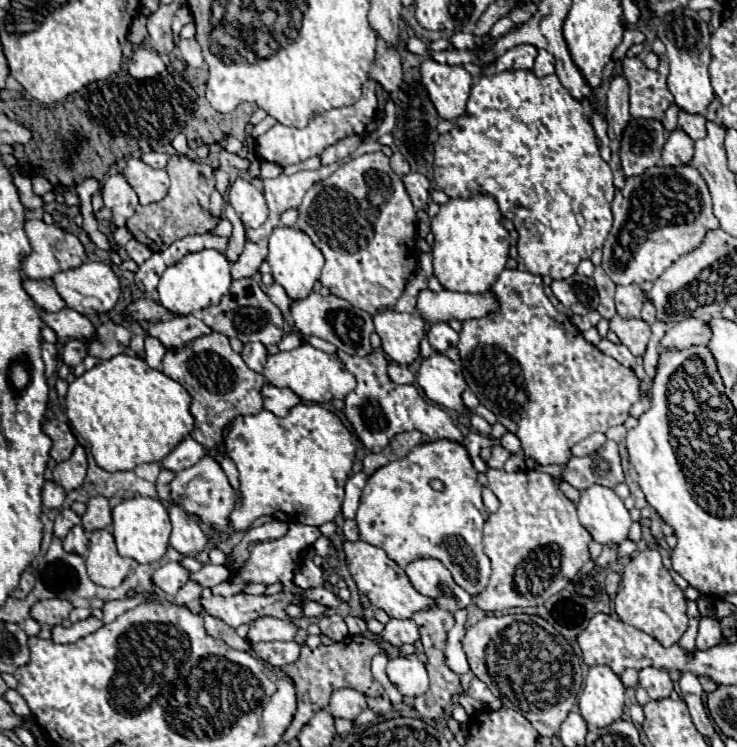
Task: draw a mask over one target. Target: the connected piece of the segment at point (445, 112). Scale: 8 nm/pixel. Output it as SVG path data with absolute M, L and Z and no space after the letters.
M426 60L420 72L440 118L456 120L466 114L466 100L470 98L474 78L462 66Z

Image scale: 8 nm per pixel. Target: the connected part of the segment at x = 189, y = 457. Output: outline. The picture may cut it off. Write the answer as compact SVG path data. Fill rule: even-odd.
M186 436L164 460L162 460L162 466L172 470L172 472L180 472L184 468L190 468L194 466L202 456L206 456L208 450L198 444L192 436Z

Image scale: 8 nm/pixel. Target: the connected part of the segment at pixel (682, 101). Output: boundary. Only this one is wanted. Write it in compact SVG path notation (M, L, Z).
M678 8L678 12L670 12L662 18L658 26L658 38L666 46L666 58L670 64L668 74L668 90L674 96L674 104L678 104L684 112L698 112L706 114L706 108L714 100L714 90L710 84L710 26L704 22L698 12L690 8Z

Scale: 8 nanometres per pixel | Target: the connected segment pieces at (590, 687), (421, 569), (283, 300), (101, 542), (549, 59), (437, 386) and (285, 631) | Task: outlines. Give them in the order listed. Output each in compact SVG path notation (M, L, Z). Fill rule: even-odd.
M590 666L578 706L582 718L594 726L604 728L622 716L624 684L610 666Z
M418 558L410 562L404 570L412 586L420 594L430 596L440 608L454 612L456 608L470 606L472 596L454 582L454 578L450 576L450 570L440 560Z
M272 284L272 286L268 286L268 296L270 296L270 300L284 312L284 314L288 314L288 308L290 308L290 298L286 296L286 292L284 292L284 288L280 286L280 284Z
M94 530L90 532L88 540L90 540L88 544L90 552L86 558L86 568L92 582L106 588L120 586L130 572L132 560L118 554L114 536L108 530Z
M538 50L538 56L536 56L536 62L534 62L532 72L538 78L544 78L548 74L554 74L554 56L548 54L546 50Z
M432 352L432 356L422 358L416 380L432 402L468 414L460 398L460 394L466 388L466 382L462 378L462 368L460 364L452 362L446 354Z
M272 616L266 618L258 618L254 620L254 624L250 624L248 630L248 640L250 642L272 642L272 640L294 640L298 632L298 626L286 618L286 620L278 620Z

